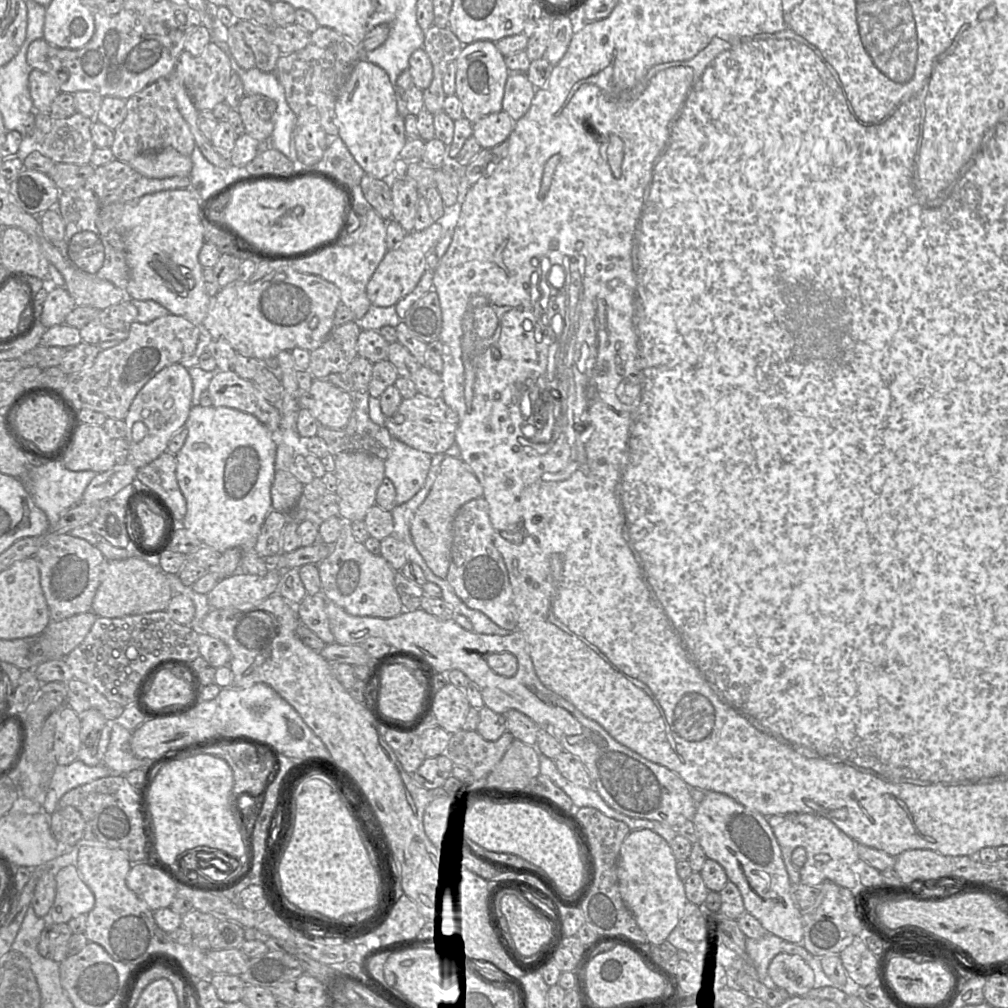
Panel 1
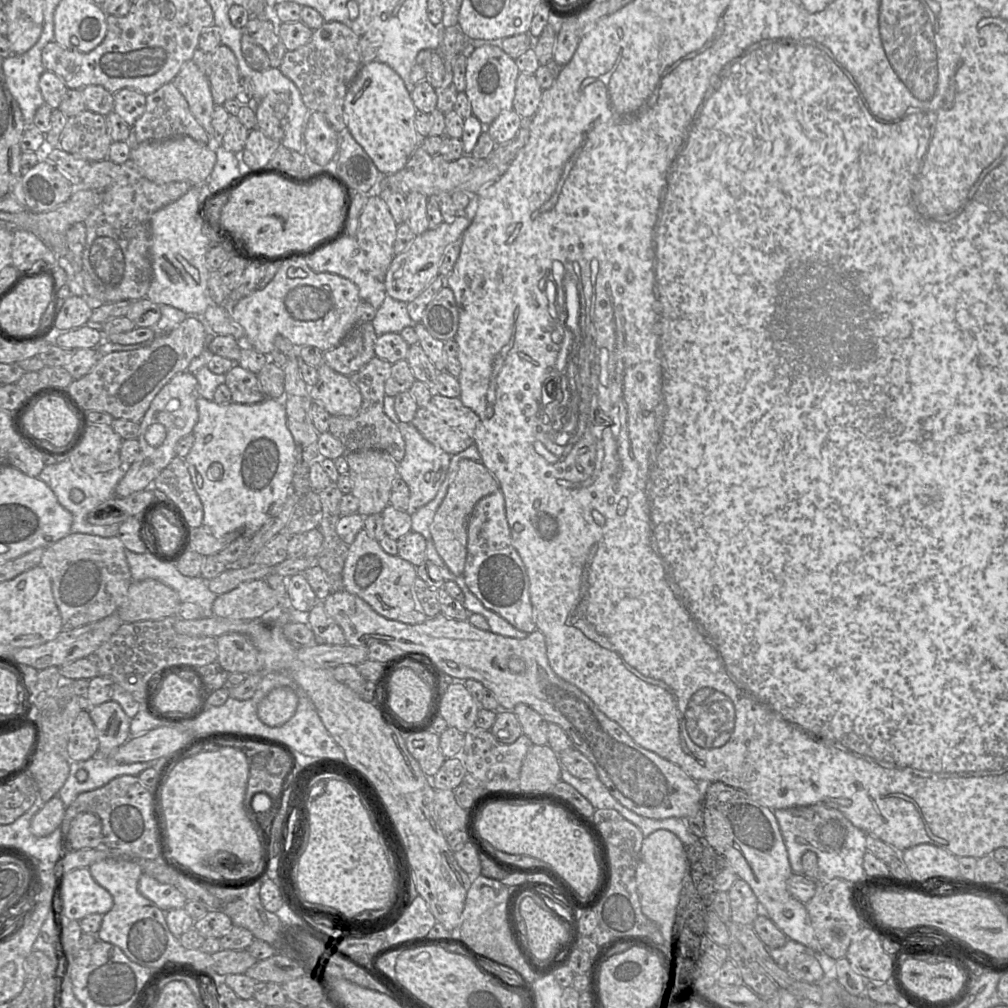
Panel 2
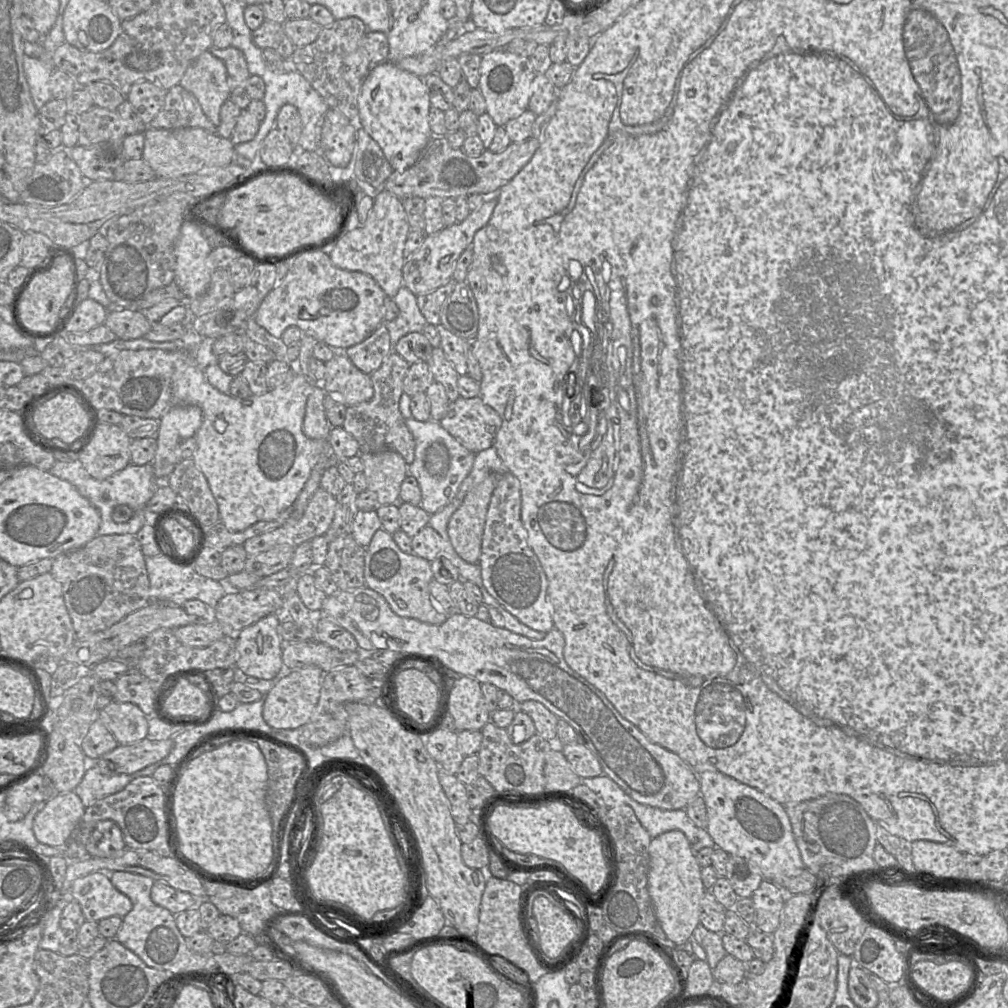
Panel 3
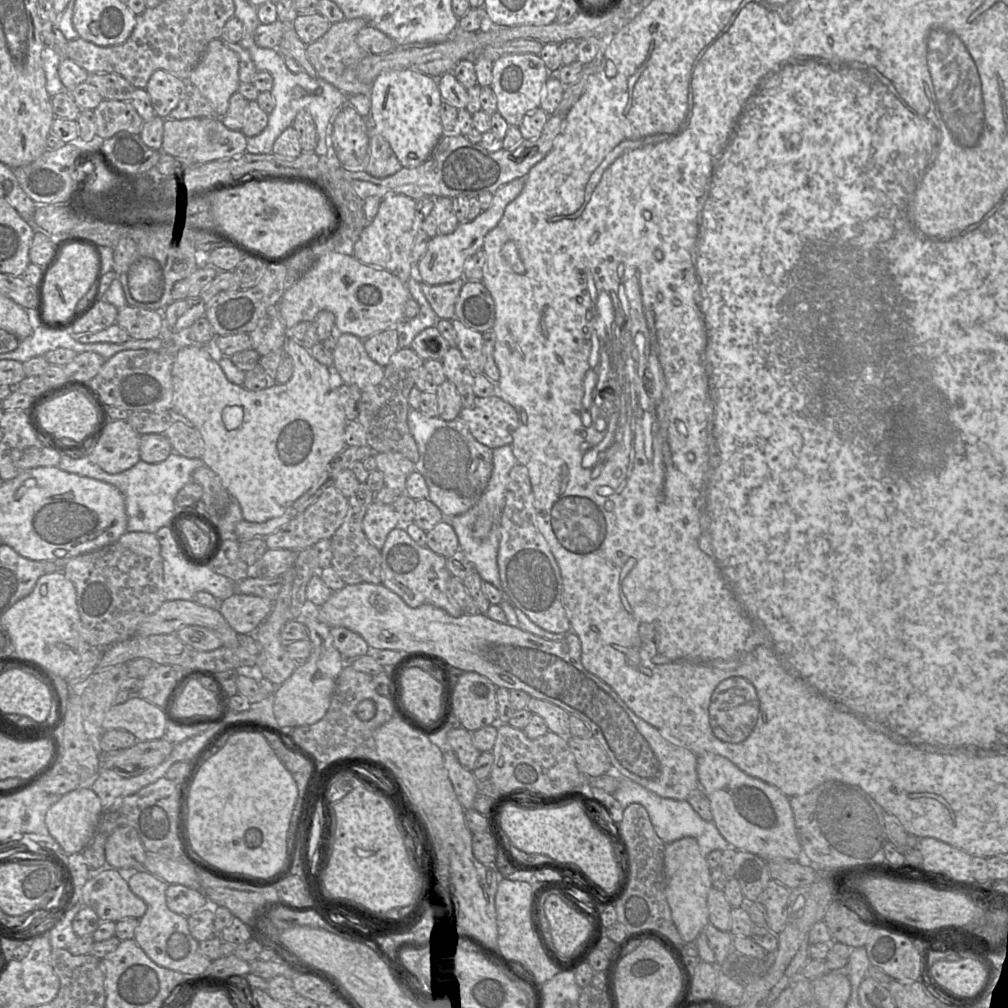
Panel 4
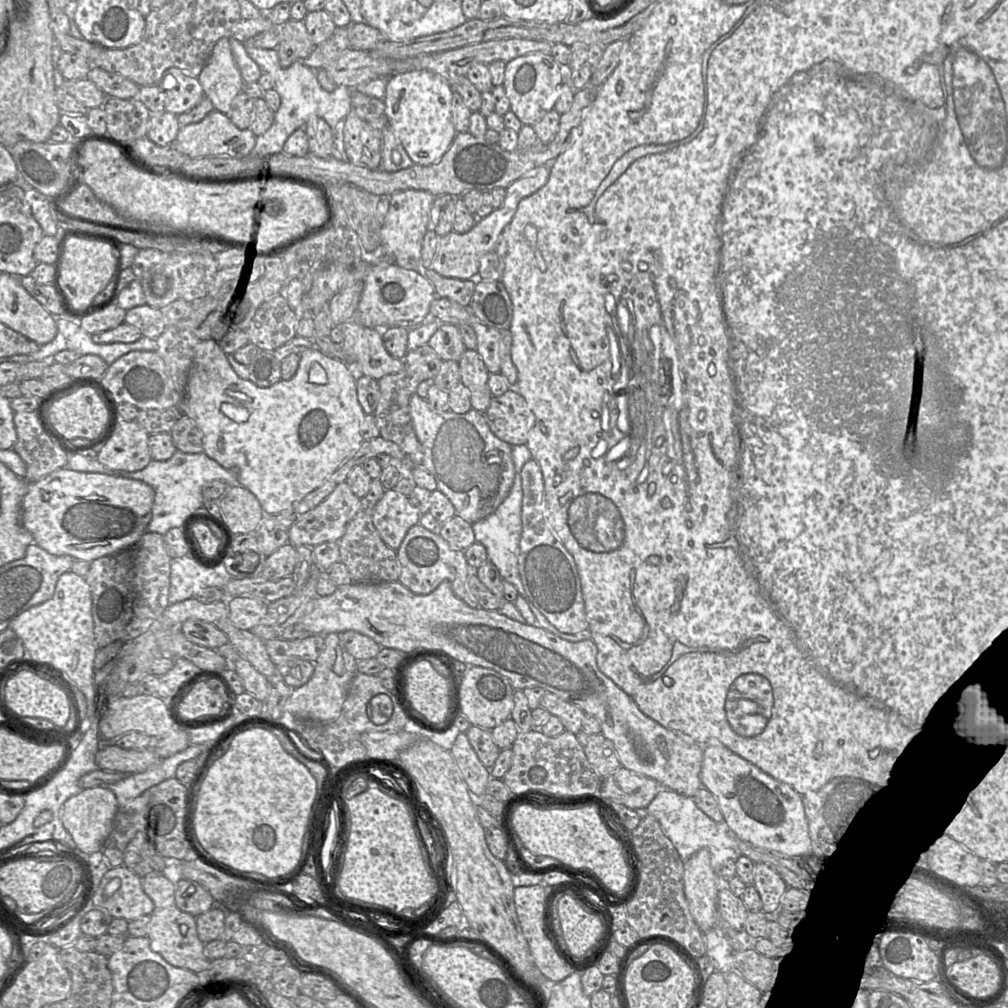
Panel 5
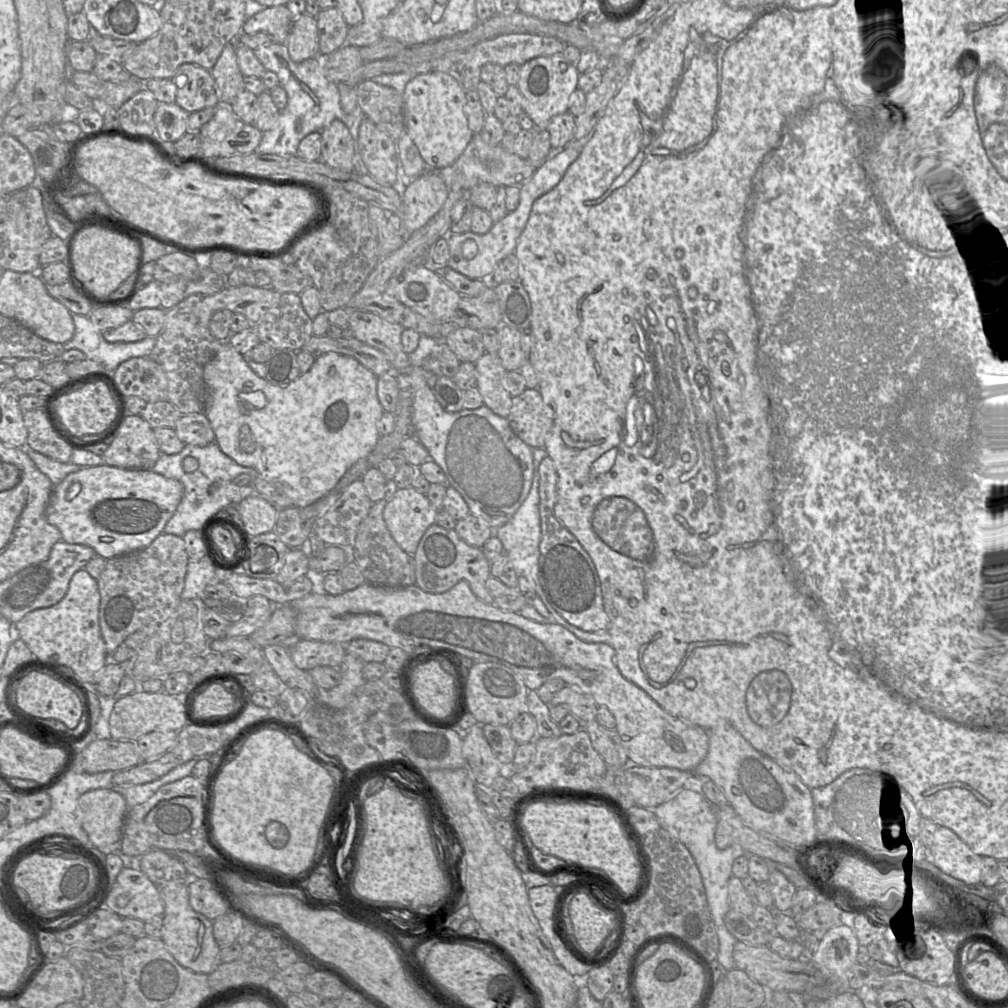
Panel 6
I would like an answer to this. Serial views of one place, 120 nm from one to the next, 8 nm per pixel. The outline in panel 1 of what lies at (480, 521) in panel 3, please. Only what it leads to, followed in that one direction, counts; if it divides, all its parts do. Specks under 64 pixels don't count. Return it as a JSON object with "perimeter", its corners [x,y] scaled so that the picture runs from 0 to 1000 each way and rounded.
{"perimeter":[[[442,452],[438,456],[428,485],[413,506],[407,521],[407,530],[414,547],[433,571],[441,574],[445,565],[451,511],[461,499],[479,493],[479,490],[476,477],[456,453]]]}

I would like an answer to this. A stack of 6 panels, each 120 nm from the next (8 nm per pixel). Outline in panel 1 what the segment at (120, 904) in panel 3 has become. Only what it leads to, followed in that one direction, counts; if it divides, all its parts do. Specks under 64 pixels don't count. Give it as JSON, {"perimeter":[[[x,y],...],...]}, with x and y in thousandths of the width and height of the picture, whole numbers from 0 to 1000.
{"perimeter":[[[74,858],[59,862],[55,868],[56,889],[48,907],[43,910],[48,917],[67,916],[71,911],[87,907],[94,890],[82,875]]]}

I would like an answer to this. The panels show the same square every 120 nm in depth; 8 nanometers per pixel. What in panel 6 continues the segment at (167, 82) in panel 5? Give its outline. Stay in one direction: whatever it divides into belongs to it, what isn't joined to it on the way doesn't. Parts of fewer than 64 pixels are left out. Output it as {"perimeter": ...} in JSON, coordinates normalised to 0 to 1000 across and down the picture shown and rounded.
{"perimeter":[[[191,63],[181,63],[171,79],[177,86],[174,102],[188,112],[218,103],[208,69]]]}

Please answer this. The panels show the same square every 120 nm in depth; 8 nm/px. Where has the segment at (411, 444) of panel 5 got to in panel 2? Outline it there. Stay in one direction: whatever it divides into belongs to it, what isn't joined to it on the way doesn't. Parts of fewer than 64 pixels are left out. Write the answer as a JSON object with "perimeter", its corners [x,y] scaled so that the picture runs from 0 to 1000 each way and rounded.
{"perimeter":[[[372,353],[357,368],[346,372],[359,393],[357,407],[349,414],[328,413],[325,429],[336,436],[345,448],[379,446],[395,459],[402,451],[402,438],[395,423],[381,409],[382,379],[388,364],[389,360]]]}

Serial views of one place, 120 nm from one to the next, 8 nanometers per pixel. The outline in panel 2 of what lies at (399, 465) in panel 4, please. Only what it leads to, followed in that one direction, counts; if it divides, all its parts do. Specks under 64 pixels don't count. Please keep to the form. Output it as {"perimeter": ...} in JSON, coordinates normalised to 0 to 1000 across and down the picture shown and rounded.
{"perimeter":[[[358,446],[342,450],[345,459],[345,471],[350,479],[348,490],[356,496],[354,510],[365,512],[376,510],[386,501],[390,477],[396,473],[394,458],[379,446]]]}

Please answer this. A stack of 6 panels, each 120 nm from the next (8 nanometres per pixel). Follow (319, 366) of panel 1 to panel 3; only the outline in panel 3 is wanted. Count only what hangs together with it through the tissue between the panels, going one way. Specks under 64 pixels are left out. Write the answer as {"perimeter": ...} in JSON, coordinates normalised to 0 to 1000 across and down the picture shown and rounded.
{"perimeter":[[[378,321],[362,337],[343,345],[341,350],[356,367],[367,371],[378,363],[389,346],[387,331]]]}

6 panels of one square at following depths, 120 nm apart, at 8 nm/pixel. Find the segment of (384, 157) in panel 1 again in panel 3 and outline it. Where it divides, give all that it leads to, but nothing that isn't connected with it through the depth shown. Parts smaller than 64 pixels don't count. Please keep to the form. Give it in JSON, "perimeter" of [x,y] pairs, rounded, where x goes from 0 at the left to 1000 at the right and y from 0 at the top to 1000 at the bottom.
{"perimeter":[[[385,61],[369,65],[355,95],[360,128],[376,143],[391,171],[410,165],[428,138],[426,89],[419,77]]]}

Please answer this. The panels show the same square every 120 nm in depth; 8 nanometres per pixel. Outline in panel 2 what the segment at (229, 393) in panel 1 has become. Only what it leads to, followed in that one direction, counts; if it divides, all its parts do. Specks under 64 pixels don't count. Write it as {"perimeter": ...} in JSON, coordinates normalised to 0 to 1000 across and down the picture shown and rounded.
{"perimeter":[[[236,361],[223,371],[222,381],[228,386],[231,400],[254,401],[264,395],[257,383],[255,371],[243,367]]]}

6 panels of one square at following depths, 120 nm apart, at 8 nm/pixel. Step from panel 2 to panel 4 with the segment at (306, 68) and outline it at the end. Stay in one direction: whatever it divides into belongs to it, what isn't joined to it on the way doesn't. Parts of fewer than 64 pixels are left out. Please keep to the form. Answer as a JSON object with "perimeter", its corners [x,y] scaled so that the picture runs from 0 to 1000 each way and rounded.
{"perimeter":[[[360,18],[340,19],[328,24],[317,39],[304,46],[305,57],[315,76],[329,83],[345,96],[353,93],[367,93],[368,83],[358,81],[353,70],[354,64],[360,58],[370,55],[361,52],[353,42],[355,32],[364,25],[364,21]]]}

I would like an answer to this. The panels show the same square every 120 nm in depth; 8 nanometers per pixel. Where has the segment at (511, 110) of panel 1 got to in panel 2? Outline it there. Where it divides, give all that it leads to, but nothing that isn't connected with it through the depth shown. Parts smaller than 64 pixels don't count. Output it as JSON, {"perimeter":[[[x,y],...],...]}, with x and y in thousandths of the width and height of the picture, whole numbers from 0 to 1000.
{"perimeter":[[[516,72],[512,80],[509,109],[519,118],[527,118],[535,107],[538,92],[530,73]]]}

